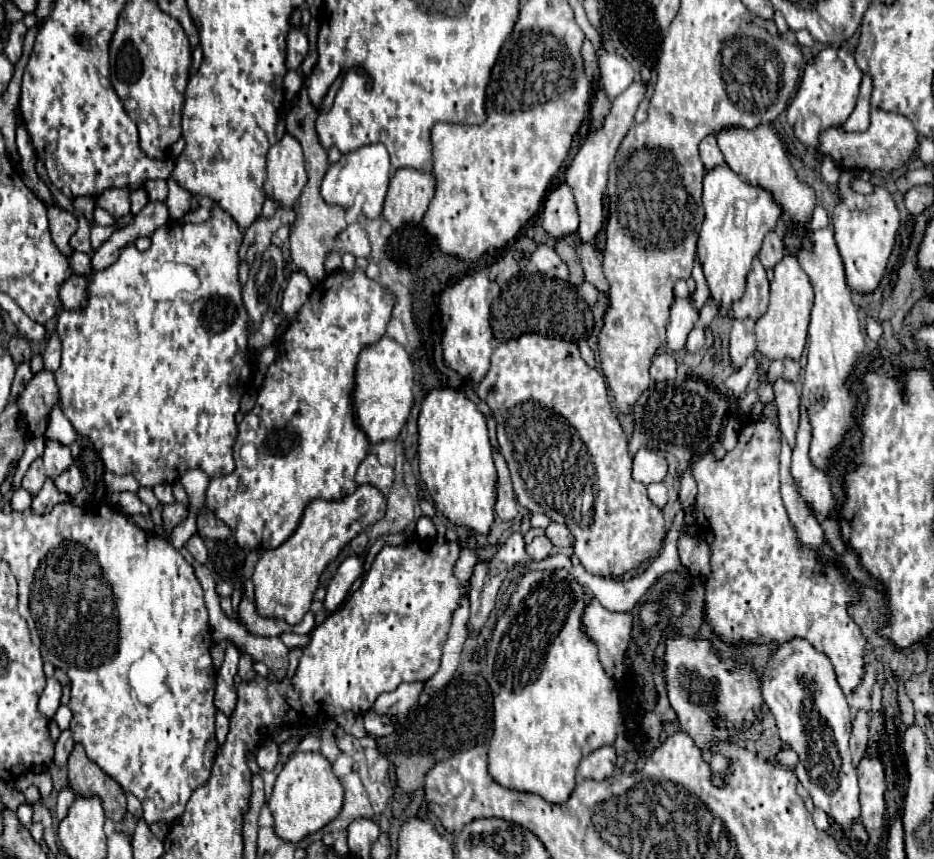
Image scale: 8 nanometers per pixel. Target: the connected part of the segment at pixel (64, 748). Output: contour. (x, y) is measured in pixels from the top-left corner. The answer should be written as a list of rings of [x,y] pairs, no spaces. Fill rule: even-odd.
[[[69,729],[61,731],[61,737],[59,737],[57,743],[55,743],[55,759],[53,759],[53,763],[59,765],[59,767],[65,765],[69,753],[73,751],[73,745],[75,745],[75,741],[73,741],[73,737],[71,737],[71,731],[69,731]]]

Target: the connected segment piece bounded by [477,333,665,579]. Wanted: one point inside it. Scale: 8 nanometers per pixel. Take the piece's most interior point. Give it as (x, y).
(567, 453)

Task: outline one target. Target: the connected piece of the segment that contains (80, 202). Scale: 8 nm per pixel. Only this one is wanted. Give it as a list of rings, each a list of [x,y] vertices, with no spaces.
[[[73,199],[73,205],[75,205],[75,209],[79,207],[83,213],[85,213],[85,217],[89,219],[89,223],[93,225],[95,221],[93,221],[93,199]]]

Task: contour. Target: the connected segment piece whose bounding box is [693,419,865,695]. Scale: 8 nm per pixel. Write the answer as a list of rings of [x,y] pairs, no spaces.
[[[767,419],[767,421],[757,421],[757,423],[751,423],[739,437],[737,441],[737,447],[739,449],[733,449],[731,453],[727,453],[721,461],[713,461],[713,455],[703,455],[701,459],[697,459],[693,463],[693,477],[697,481],[697,501],[695,501],[695,517],[697,517],[697,523],[701,525],[703,533],[705,533],[705,541],[711,545],[711,577],[707,579],[705,583],[705,613],[707,613],[707,621],[711,623],[713,631],[723,639],[723,641],[729,641],[729,643],[739,643],[739,641],[757,641],[757,643],[763,643],[763,641],[775,641],[775,643],[783,643],[787,639],[793,639],[793,637],[801,637],[801,639],[807,639],[817,651],[825,653],[833,667],[835,667],[835,673],[837,673],[837,681],[841,685],[841,689],[847,693],[851,693],[861,677],[863,677],[863,655],[865,655],[865,637],[861,635],[859,627],[853,623],[853,619],[847,615],[847,605],[851,601],[857,601],[859,597],[859,587],[853,585],[853,583],[847,583],[845,577],[841,577],[839,573],[833,573],[831,567],[827,567],[827,577],[825,577],[825,565],[819,563],[815,551],[807,551],[807,549],[801,549],[797,545],[797,535],[795,535],[795,529],[787,517],[787,511],[785,511],[785,505],[781,501],[781,493],[779,493],[779,431],[775,429],[773,421]]]

